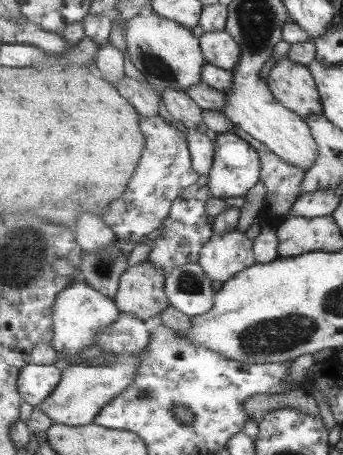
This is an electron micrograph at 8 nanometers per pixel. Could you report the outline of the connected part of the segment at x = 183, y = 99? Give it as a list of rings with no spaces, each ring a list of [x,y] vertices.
[[[166,89],[162,100],[165,112],[181,120],[187,128],[194,128],[203,122],[203,108],[187,91]]]

